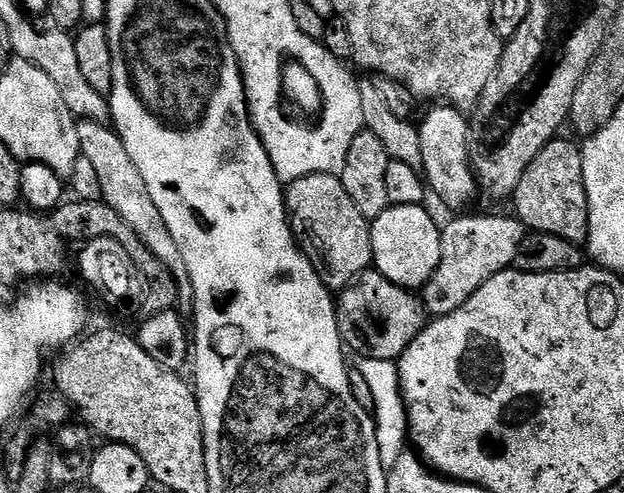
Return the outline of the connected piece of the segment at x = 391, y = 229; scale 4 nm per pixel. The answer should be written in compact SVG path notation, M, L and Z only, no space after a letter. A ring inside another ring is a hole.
M391 205L371 222L371 260L385 279L408 291L422 290L441 263L441 225L423 205Z

